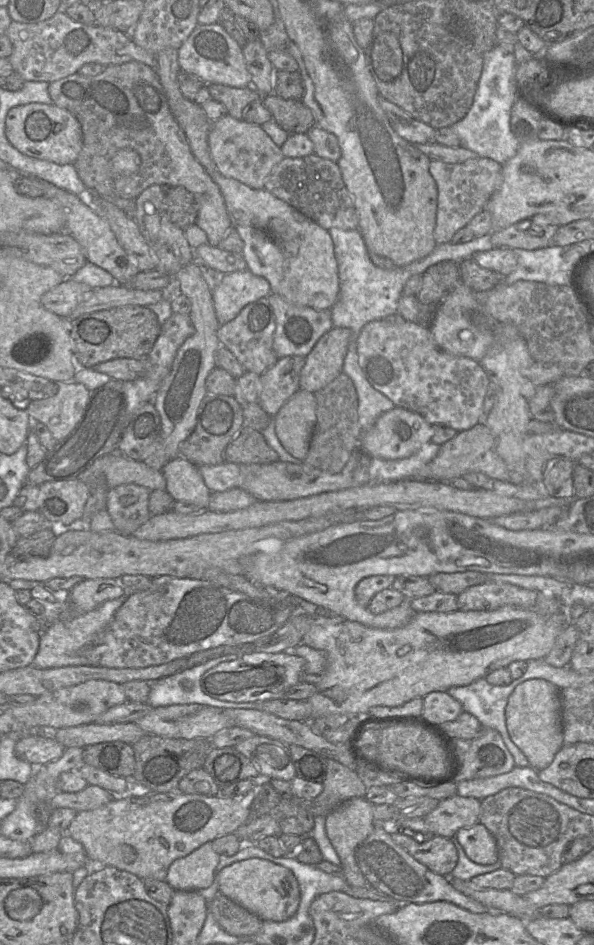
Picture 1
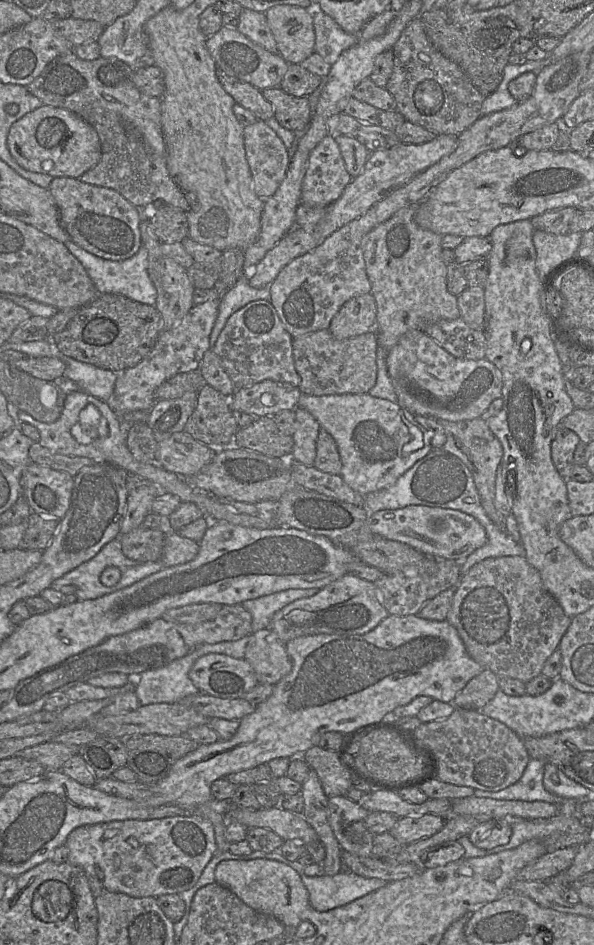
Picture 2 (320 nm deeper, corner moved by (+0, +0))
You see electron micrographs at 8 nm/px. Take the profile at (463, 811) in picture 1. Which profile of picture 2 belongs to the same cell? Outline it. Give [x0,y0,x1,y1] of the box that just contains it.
[389,814,446,846]

